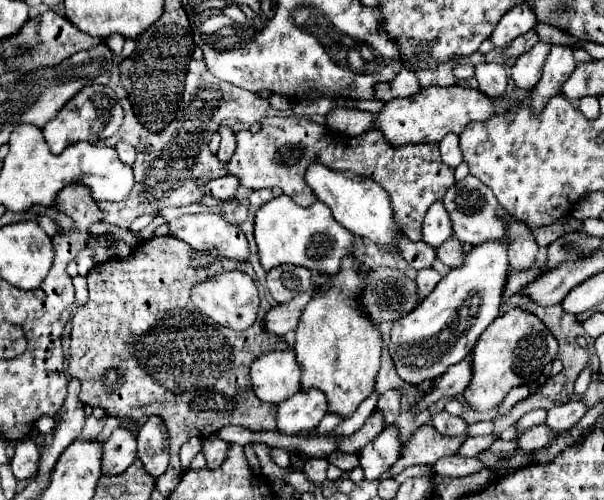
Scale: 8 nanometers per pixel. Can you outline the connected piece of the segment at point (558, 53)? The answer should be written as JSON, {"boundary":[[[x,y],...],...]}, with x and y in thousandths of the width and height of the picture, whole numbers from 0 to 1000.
{"boundary":[[[917,88],[904,116],[904,132],[897,140],[894,164],[887,168],[881,192],[871,196],[874,208],[884,220],[894,220],[894,212],[901,212],[901,204],[907,196],[930,184],[930,168],[940,160],[940,152],[947,148],[950,136],[954,136],[950,96],[937,92],[937,88]]]}

